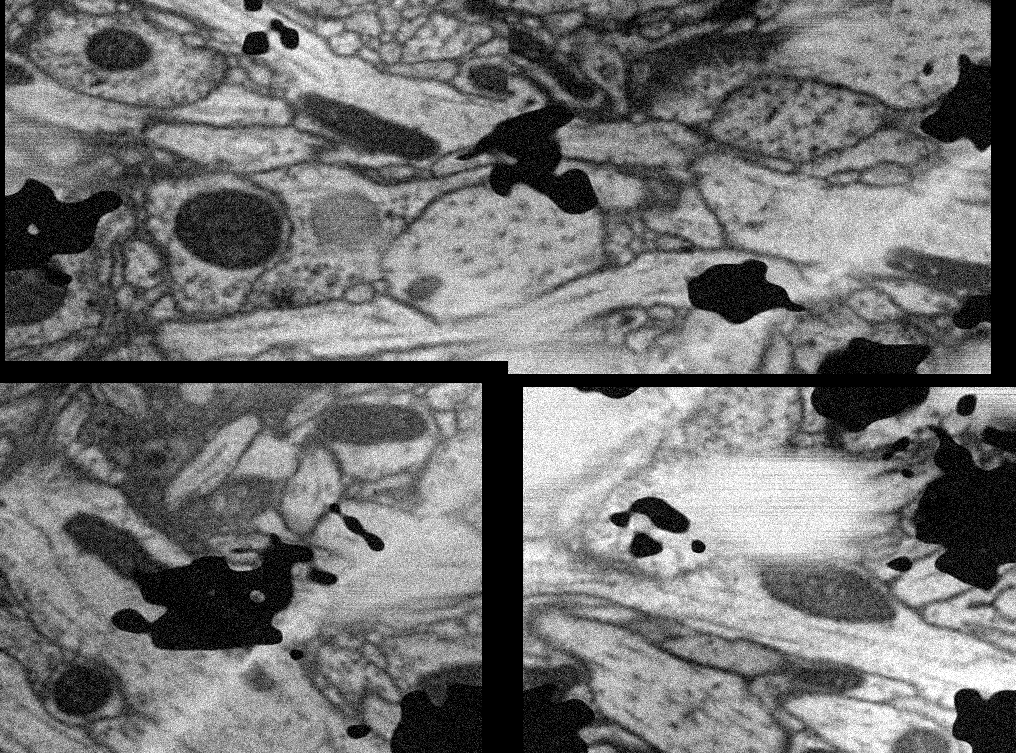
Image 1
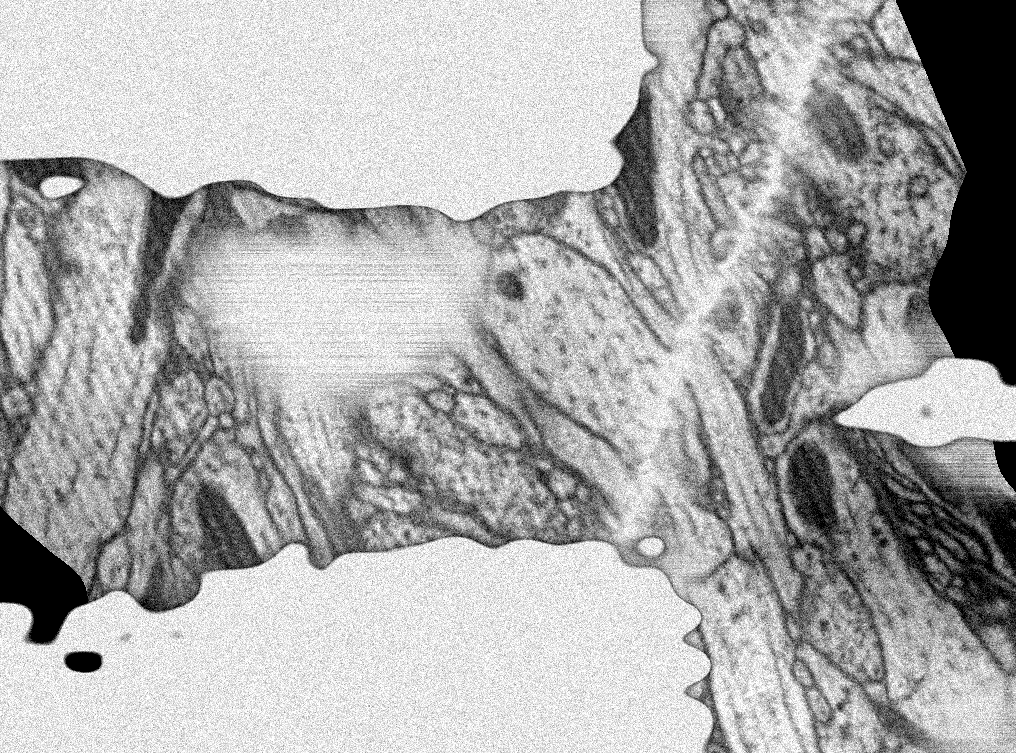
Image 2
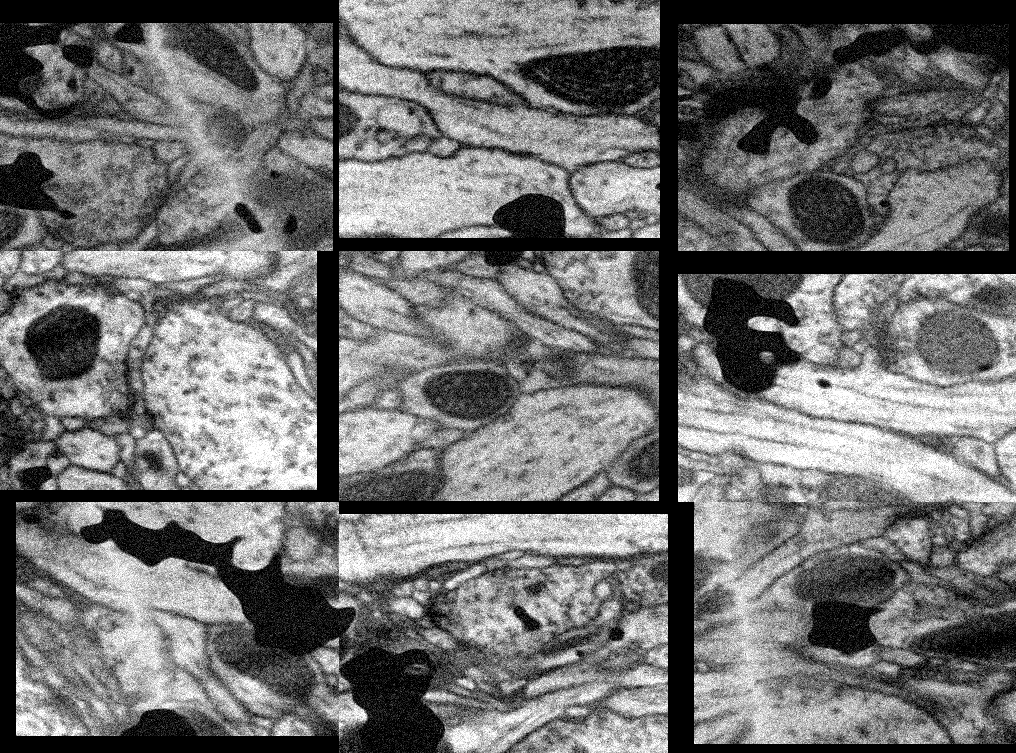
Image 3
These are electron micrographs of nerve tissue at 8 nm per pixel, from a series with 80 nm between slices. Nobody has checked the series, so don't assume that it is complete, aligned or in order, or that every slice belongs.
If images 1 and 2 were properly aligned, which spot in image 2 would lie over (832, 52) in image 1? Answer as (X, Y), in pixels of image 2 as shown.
(910, 615)

